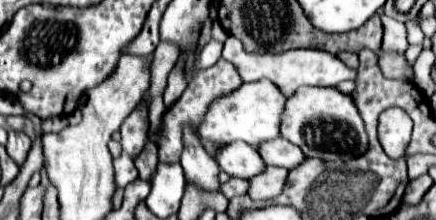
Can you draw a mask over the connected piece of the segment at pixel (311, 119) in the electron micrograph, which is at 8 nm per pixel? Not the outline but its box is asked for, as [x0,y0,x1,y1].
[280,86,368,162]

